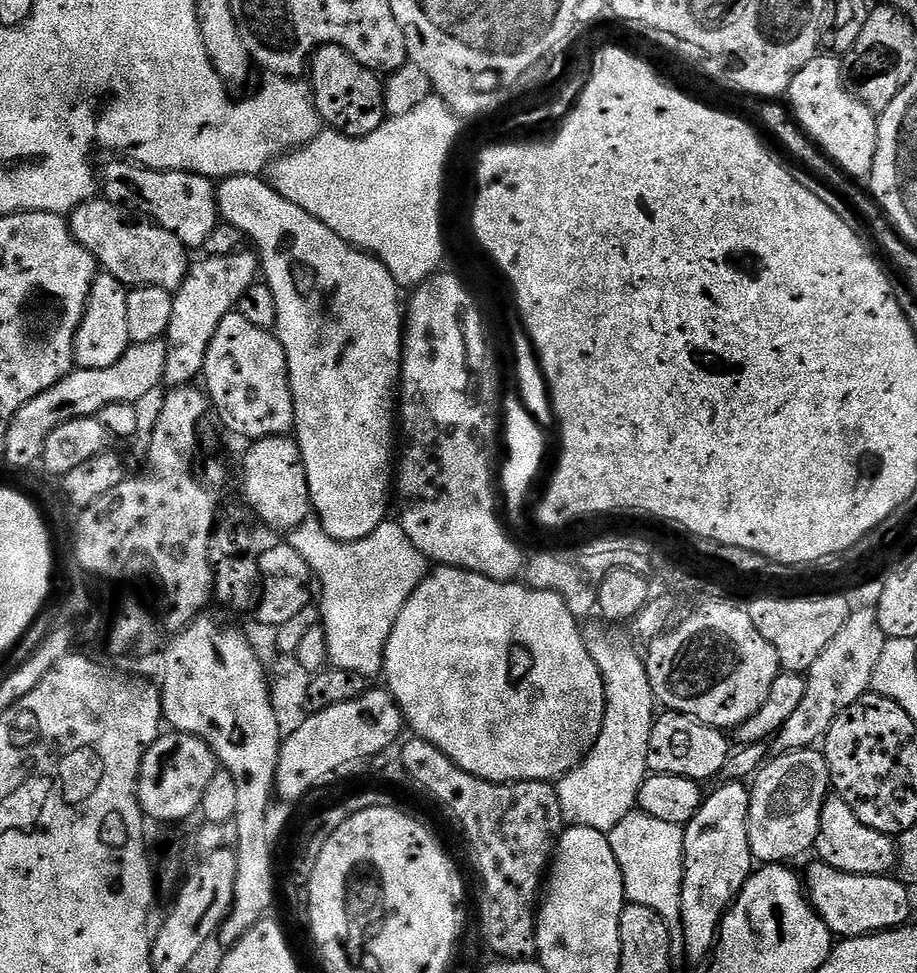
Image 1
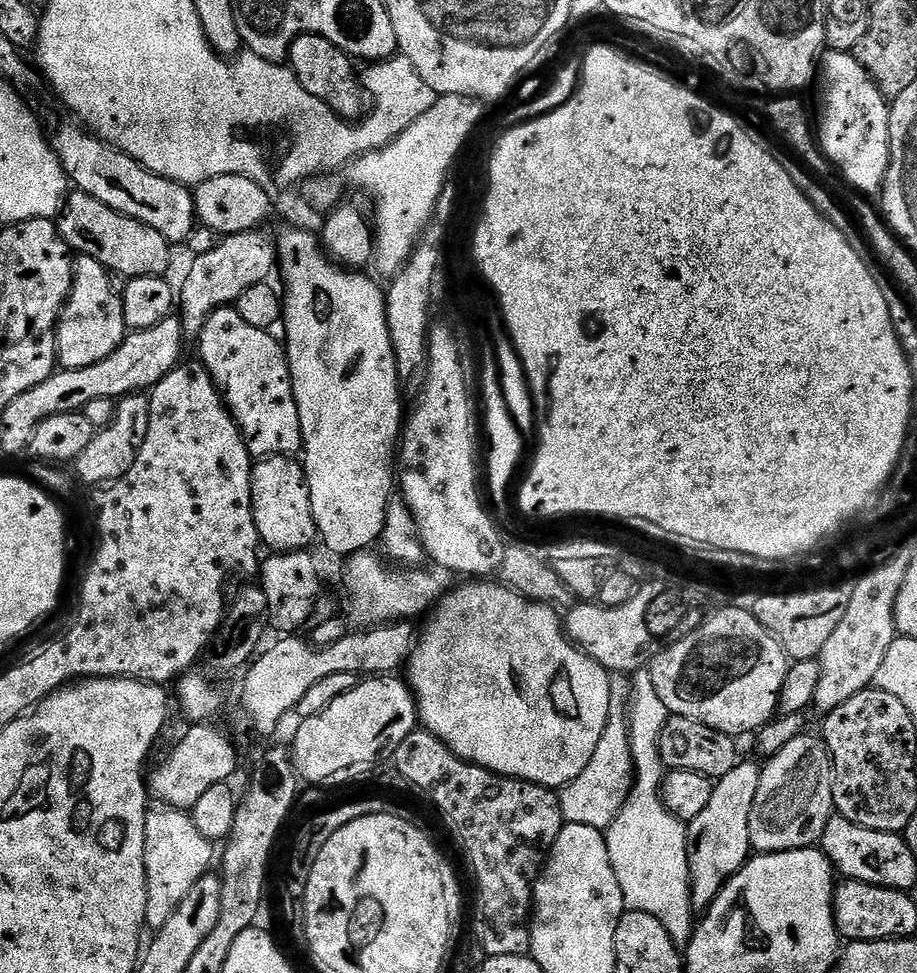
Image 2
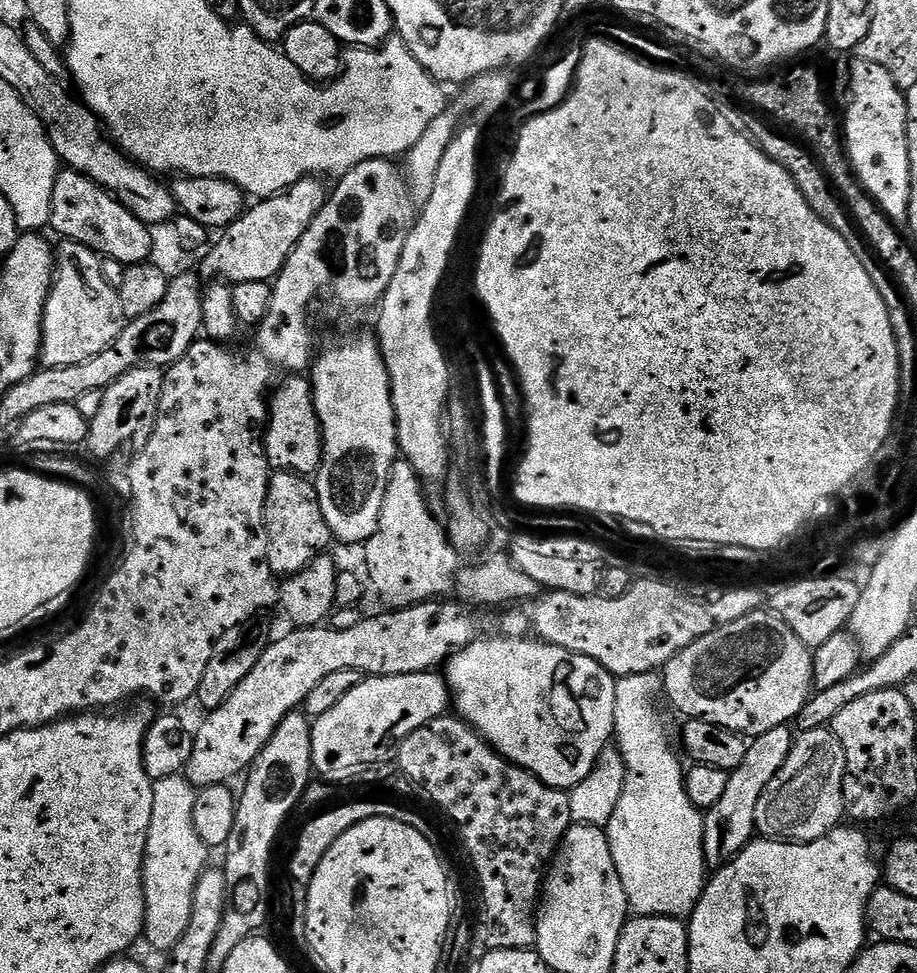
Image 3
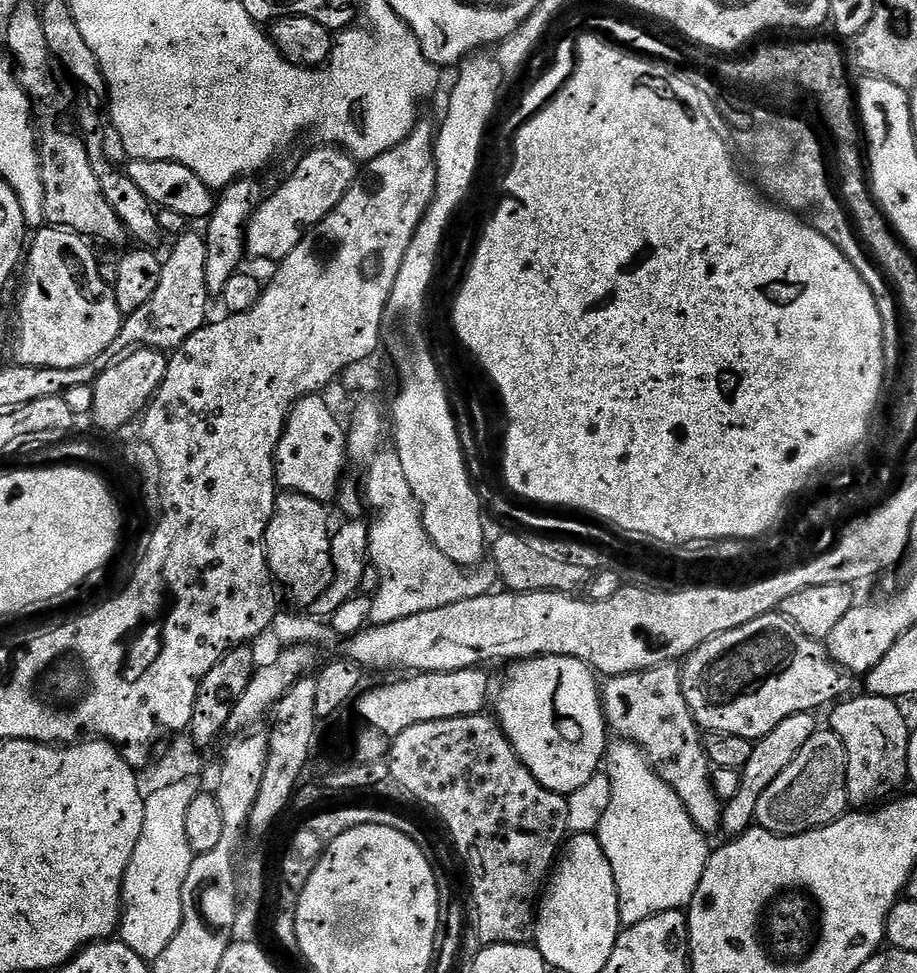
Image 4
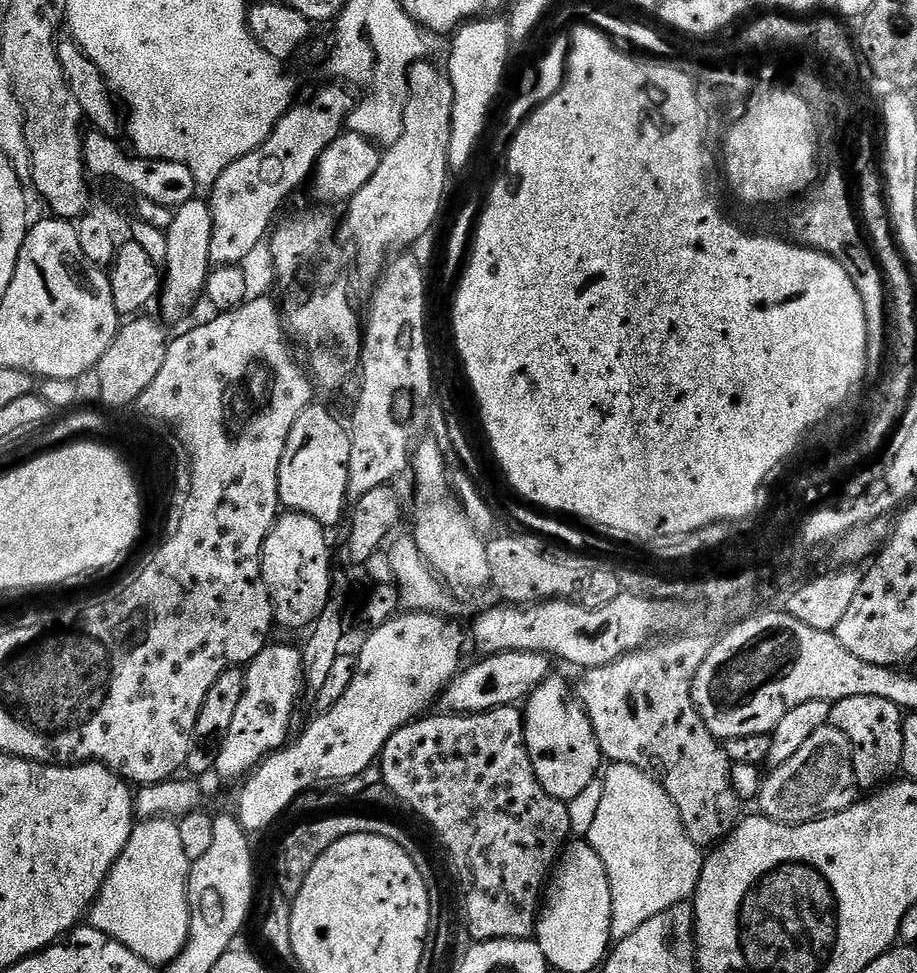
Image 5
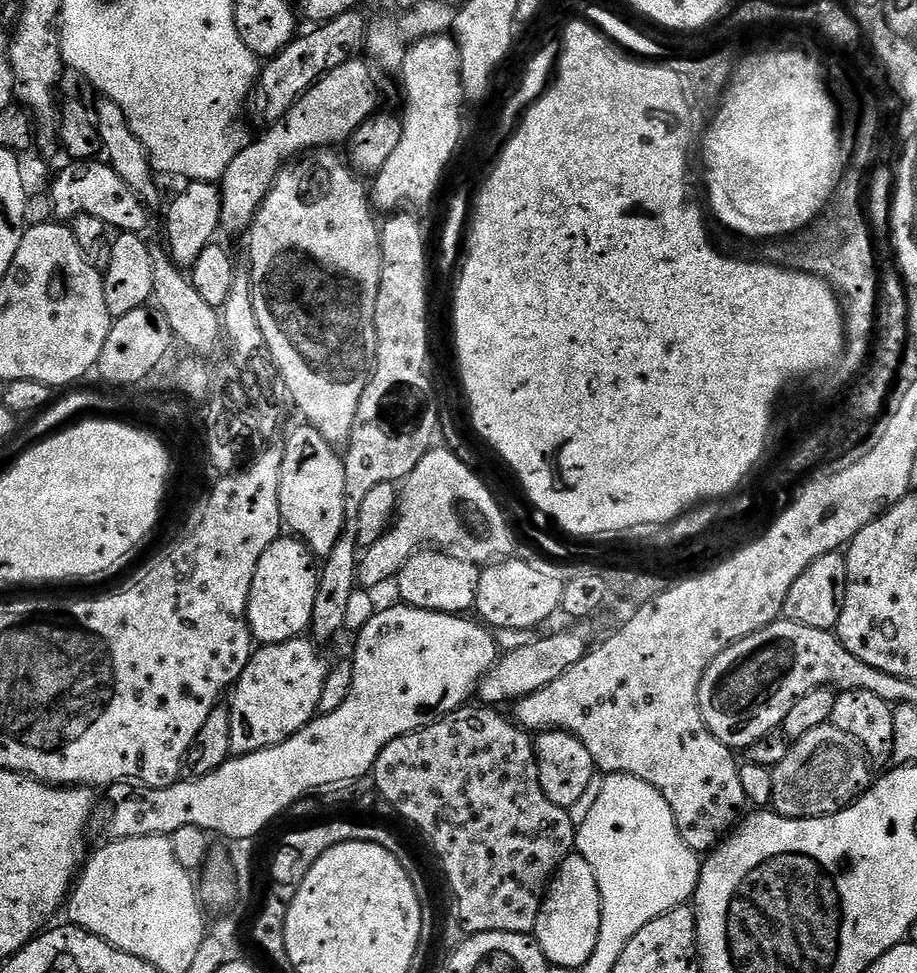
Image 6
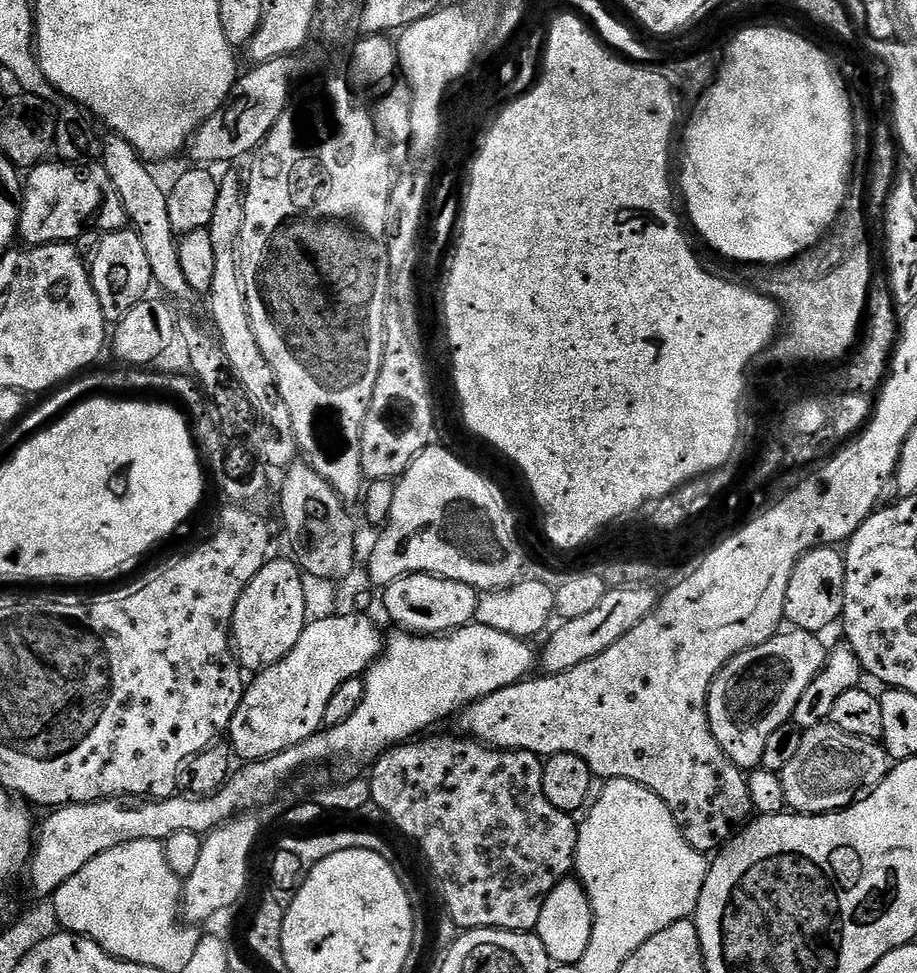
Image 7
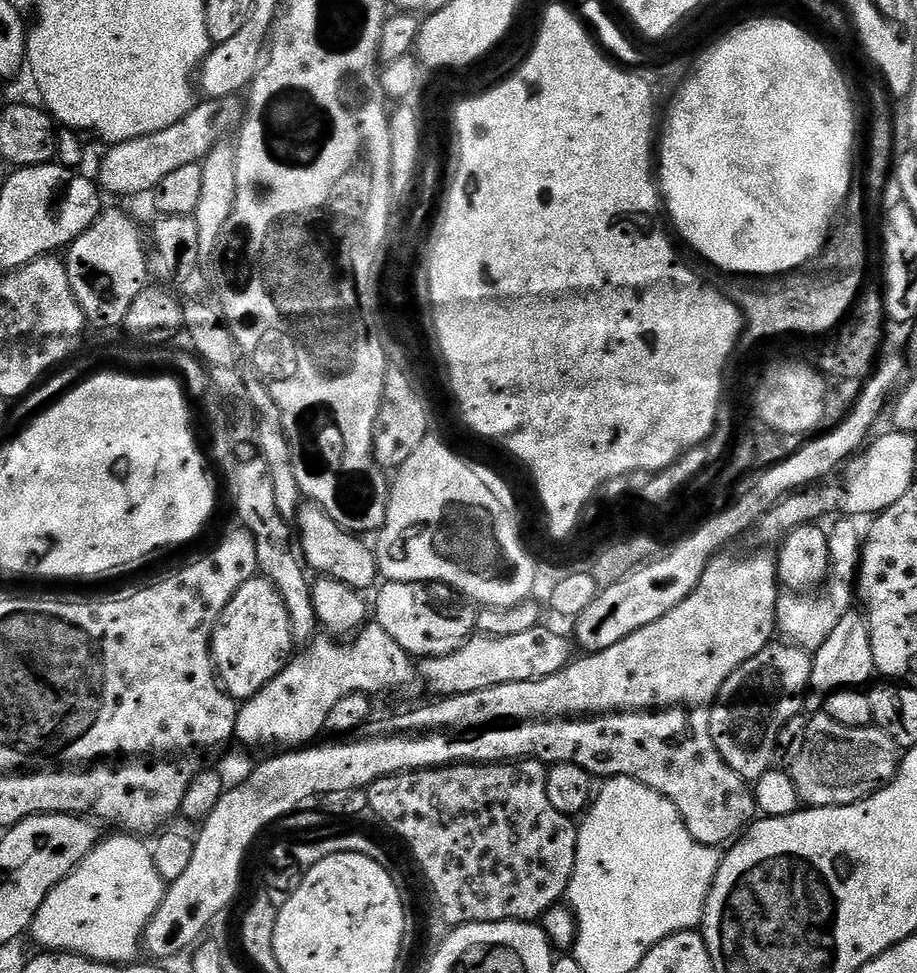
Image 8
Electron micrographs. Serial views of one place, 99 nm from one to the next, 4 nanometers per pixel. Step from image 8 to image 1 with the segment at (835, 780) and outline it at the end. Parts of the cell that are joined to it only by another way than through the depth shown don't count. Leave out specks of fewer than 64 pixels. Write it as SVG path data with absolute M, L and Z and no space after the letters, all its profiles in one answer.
M803 748L775 758L765 763L750 784L748 837L753 861L761 865L793 862L803 852L815 849L822 810L832 788L832 775L823 751Z

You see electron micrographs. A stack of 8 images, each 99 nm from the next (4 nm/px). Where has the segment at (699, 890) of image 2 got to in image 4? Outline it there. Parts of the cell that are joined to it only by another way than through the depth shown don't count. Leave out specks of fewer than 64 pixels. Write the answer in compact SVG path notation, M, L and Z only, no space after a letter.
M799 712L786 718L786 722L778 722L778 726L770 730L770 734L753 743L750 762L746 762L746 766L740 769L738 794L734 794L734 798L730 798L724 804L720 826L723 835L726 834L725 837L735 838L753 827L758 810L758 798L766 794L766 786L770 786L770 782L774 782L774 778L778 778L778 774L782 774L782 770L786 770L786 766L794 762L794 758L798 758L802 746L806 746L806 742L810 742L812 735L818 731L816 718L811 712Z

